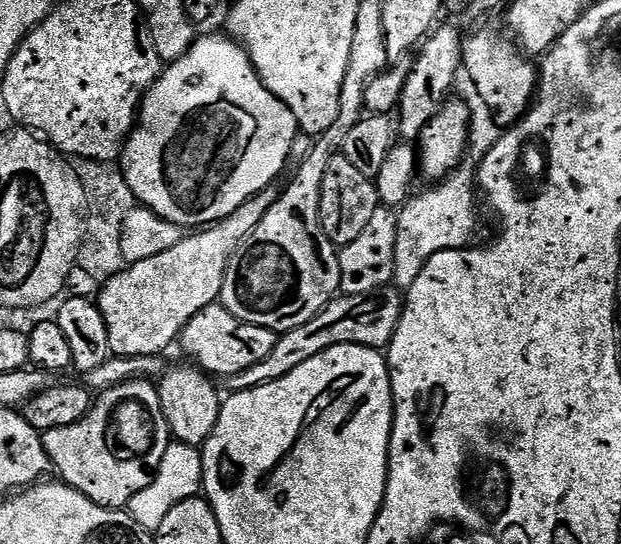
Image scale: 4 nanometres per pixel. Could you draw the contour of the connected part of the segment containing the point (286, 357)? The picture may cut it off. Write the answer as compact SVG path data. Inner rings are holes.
M395 287L378 289L374 293L336 296L317 316L309 319L309 323L282 334L273 351L269 351L261 363L253 363L253 367L245 367L245 371L226 378L225 385L228 385L231 393L240 393L265 383L273 383L289 375L289 371L301 367L301 363L313 355L338 345L363 345L366 349L386 350L403 314L404 304L404 294Z

